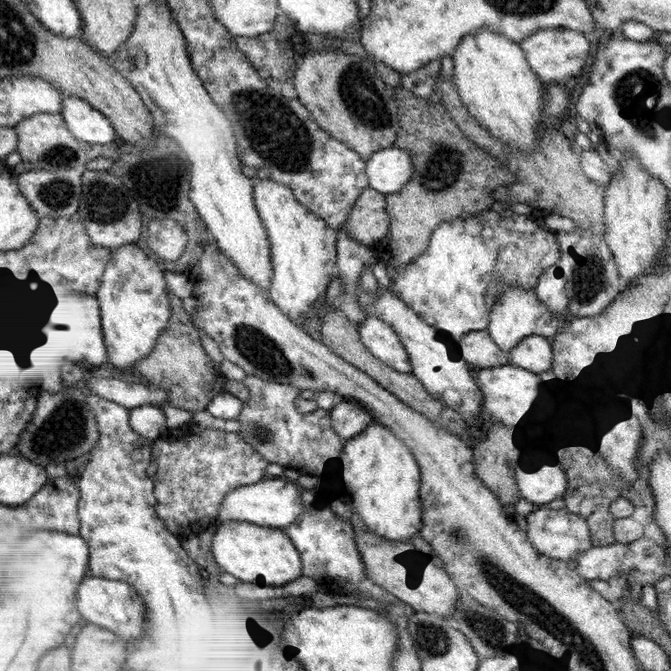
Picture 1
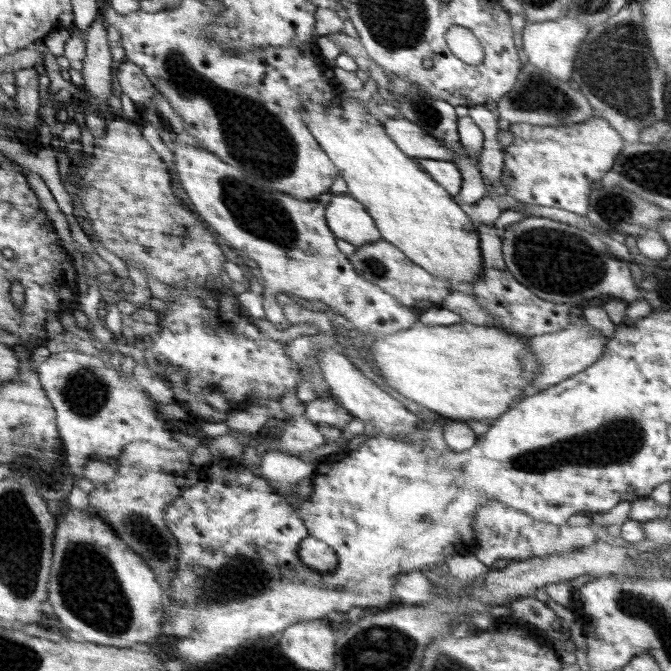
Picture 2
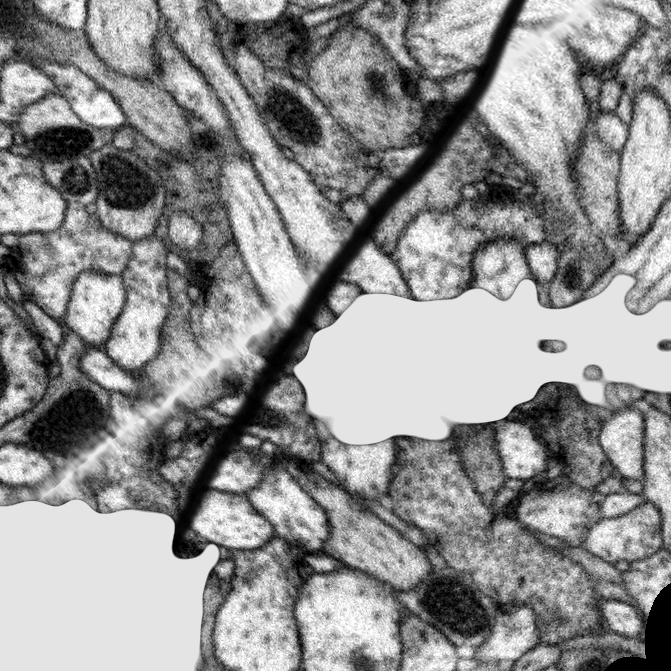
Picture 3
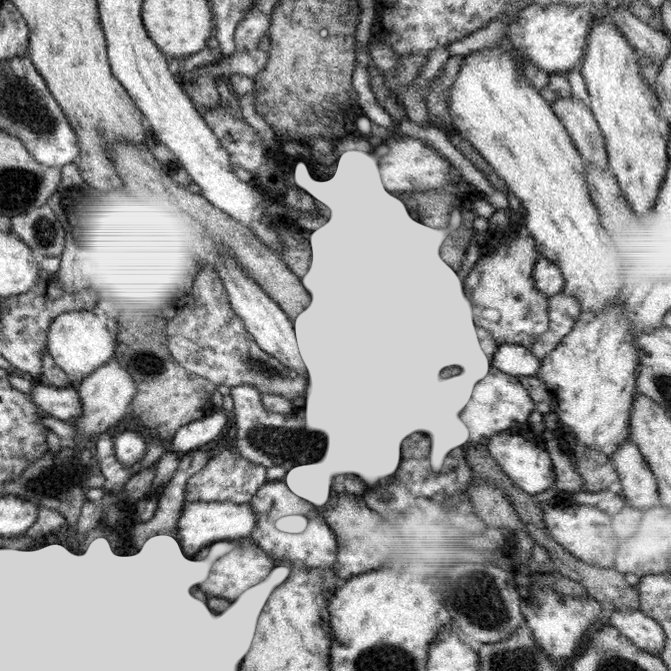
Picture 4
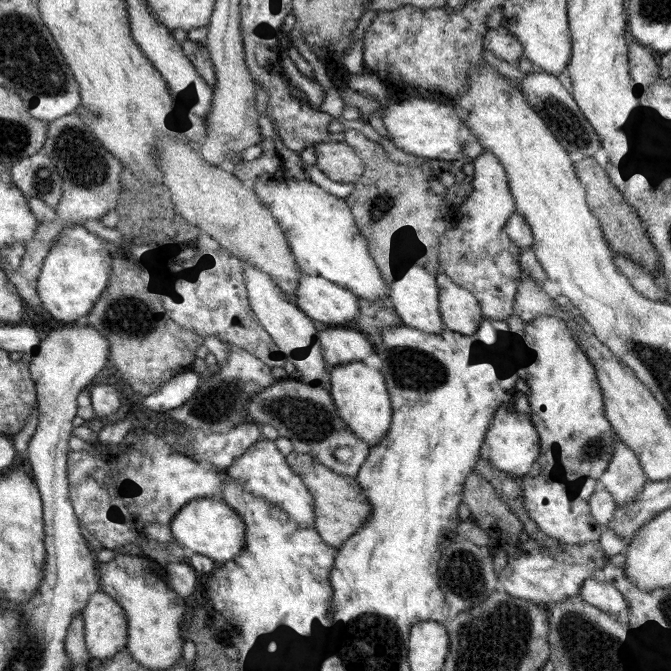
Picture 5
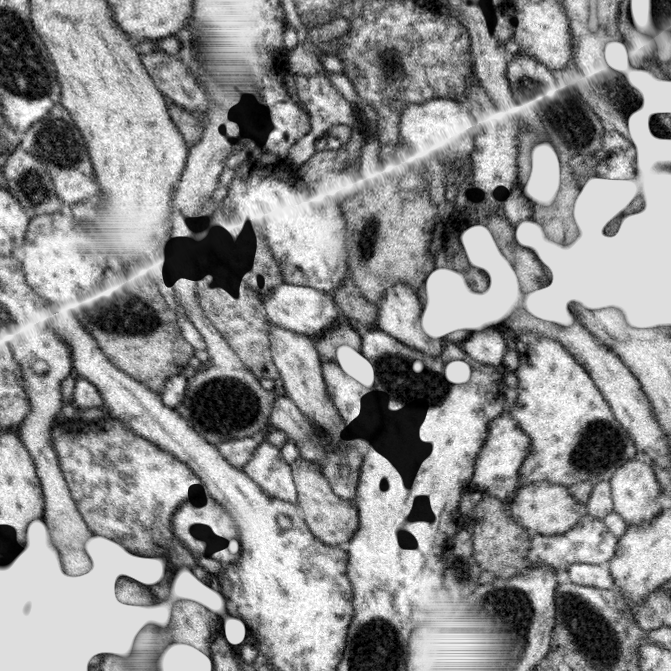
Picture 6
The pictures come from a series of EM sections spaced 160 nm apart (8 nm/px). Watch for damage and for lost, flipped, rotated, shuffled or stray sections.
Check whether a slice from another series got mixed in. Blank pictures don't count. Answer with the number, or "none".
2

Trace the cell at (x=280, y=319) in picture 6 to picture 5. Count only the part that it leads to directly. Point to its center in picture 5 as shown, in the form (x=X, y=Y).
(x=319, y=299)

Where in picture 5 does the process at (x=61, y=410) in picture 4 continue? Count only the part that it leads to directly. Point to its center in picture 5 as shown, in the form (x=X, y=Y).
(x=23, y=338)

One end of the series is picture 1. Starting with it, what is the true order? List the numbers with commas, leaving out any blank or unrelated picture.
1, 3, 4, 5, 6

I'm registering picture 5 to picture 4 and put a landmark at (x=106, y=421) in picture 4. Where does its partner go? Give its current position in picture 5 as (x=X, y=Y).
(x=90, y=369)

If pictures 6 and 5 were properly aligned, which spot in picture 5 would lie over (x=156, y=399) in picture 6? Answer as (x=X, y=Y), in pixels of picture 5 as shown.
(x=160, y=404)

